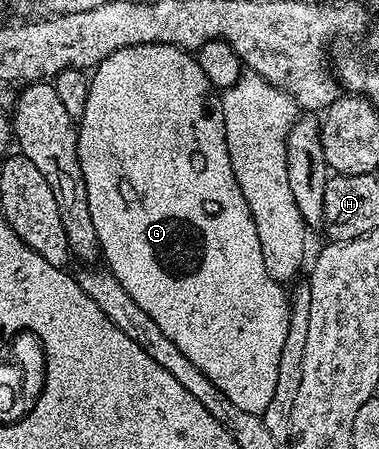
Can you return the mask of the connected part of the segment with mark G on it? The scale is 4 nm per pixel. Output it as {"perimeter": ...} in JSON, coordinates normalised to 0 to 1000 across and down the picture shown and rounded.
{"perimeter":[[[377,98],[325,107],[282,125],[240,163],[232,180],[227,245],[222,261],[206,272],[201,305],[206,307],[206,361],[216,370],[216,396],[227,396],[227,441],[237,450],[237,486],[248,494],[248,512],[259,519],[264,566],[282,604],[296,606],[301,619],[311,619],[311,628],[322,628],[322,646],[332,646],[332,655],[343,655],[343,664],[354,664],[354,673],[364,673],[364,682],[375,682],[375,690],[396,699],[396,708],[406,708],[417,735],[427,735],[427,744],[438,744],[438,753],[449,753],[449,762],[459,762],[459,771],[470,771],[470,780],[480,780],[480,788],[491,788],[491,797],[501,797],[501,806],[512,806],[512,815],[522,815],[522,824],[533,824],[533,833],[544,833],[544,842],[554,842],[554,851],[565,851],[565,860],[575,860],[575,869],[586,869],[586,878],[596,878],[596,886],[607,886],[607,895],[628,904],[628,913],[649,913],[673,927],[697,920],[731,857],[734,806],[741,804],[744,766],[755,755],[757,726],[765,717],[763,653],[741,626],[712,619],[712,610],[702,610],[702,575],[691,575],[691,539],[681,539],[681,503],[670,503],[670,477],[660,477],[660,459],[649,459],[649,441],[639,441],[639,414],[628,414],[628,396],[617,396],[617,370],[607,361],[607,343],[596,325],[596,281],[580,243],[580,214],[573,198],[559,194],[554,174],[533,165],[533,147],[522,147],[515,122],[456,98]]]}

